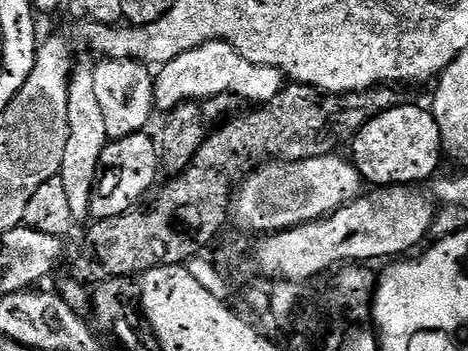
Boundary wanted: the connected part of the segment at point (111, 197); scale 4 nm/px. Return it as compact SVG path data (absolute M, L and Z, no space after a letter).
M147 132L135 133L126 139L109 141L102 151L100 172L96 175L96 186L92 192L91 216L95 220L101 221L114 215L129 213L153 192L157 184L156 172L159 174L162 166L157 142L153 138L151 141L148 136Z

